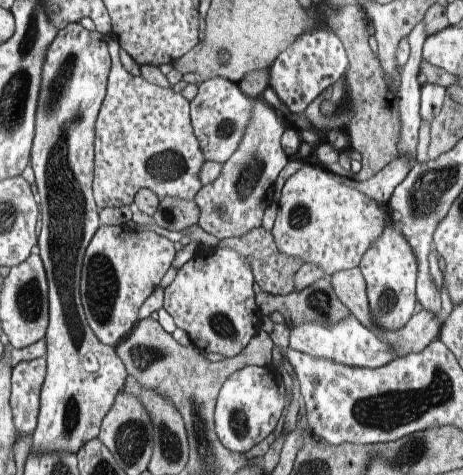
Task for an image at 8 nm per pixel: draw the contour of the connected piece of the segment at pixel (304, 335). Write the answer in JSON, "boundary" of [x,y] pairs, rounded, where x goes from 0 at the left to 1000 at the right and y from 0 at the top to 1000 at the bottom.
{"boundary":[[[758,661],[728,680],[657,676],[626,688],[626,695],[624,731],[629,735],[687,754],[713,756],[754,773],[814,777],[842,766],[857,752],[857,741],[840,722],[825,720]]]}

